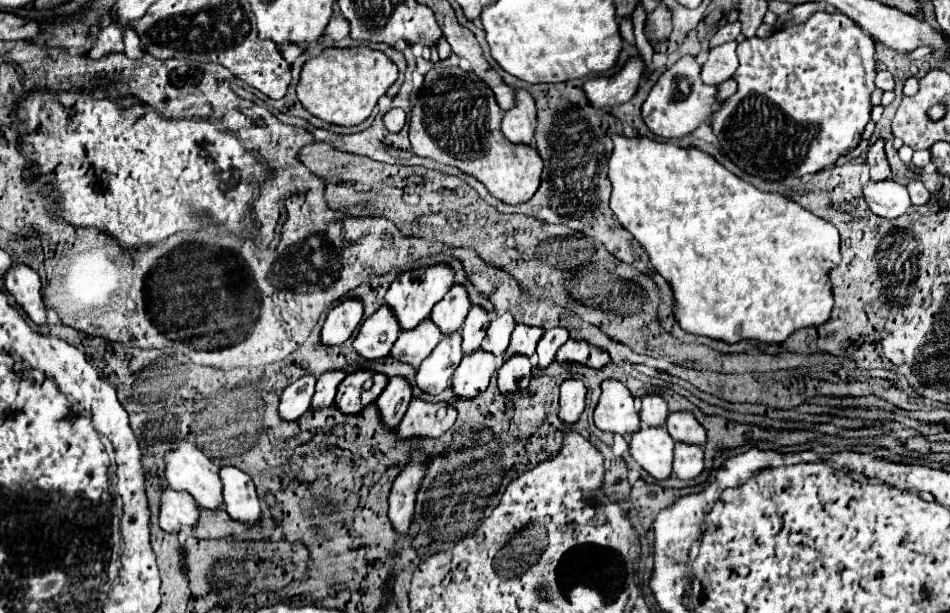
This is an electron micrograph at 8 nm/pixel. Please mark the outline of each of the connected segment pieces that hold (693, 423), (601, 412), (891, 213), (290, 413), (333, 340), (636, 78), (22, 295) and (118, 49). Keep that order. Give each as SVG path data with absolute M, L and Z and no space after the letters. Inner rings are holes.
M688 411L670 413L668 421L666 421L666 429L668 429L670 437L678 443L688 443L688 445L698 445L698 447L706 445L704 427Z
M604 381L598 407L594 411L594 423L600 431L634 435L640 431L640 417L634 409L634 399L624 383Z
M870 181L864 187L864 197L870 211L884 219L898 219L912 205L908 191L896 181Z
M300 377L290 387L284 389L284 393L280 397L280 405L278 405L280 419L296 421L308 411L314 383L316 383L314 377Z
M346 299L340 305L332 307L324 327L320 331L320 343L326 347L342 345L356 329L362 319L362 301L360 299Z
M640 57L630 59L616 77L594 77L588 79L584 95L592 107L612 107L626 103L634 97L644 73L644 61Z
M14 263L14 267L6 273L6 289L36 325L48 323L46 307L40 295L40 277L34 269Z
M110 23L108 27L104 27L100 31L98 39L94 41L92 49L88 51L88 57L90 59L102 59L102 57L106 57L110 53L124 53L122 33L124 33L124 25Z

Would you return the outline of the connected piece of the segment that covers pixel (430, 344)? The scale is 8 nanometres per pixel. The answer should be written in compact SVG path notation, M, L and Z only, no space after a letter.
M424 319L416 329L412 329L412 333L400 333L390 351L390 357L400 363L408 363L418 371L420 363L432 353L432 349L438 345L440 339L442 337L440 333L436 333L432 321Z

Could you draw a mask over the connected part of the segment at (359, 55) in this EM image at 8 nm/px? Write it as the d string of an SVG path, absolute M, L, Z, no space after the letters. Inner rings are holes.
M368 47L356 49L326 49L322 55L306 61L296 85L298 101L314 117L332 123L354 127L366 121L388 87L398 79L398 67L380 51Z

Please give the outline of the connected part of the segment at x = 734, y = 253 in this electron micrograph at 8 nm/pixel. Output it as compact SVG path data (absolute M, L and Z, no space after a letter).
M612 137L614 141L614 153L608 161L608 177L612 181L612 197L610 197L610 209L618 217L620 225L632 233L632 237L642 245L642 249L648 253L648 259L652 267L670 283L674 293L674 307L672 315L674 321L692 335L710 337L724 343L738 343L744 339L756 339L760 343L784 343L790 335L794 335L798 329L804 327L818 327L830 319L834 297L832 297L832 283L830 283L830 271L840 265L840 237L838 229L834 229L832 223L816 217L814 213L806 211L792 199L780 195L780 193L762 193L750 183L744 183L740 177L724 169L704 151L698 149L680 149L672 143L656 143L648 137Z

